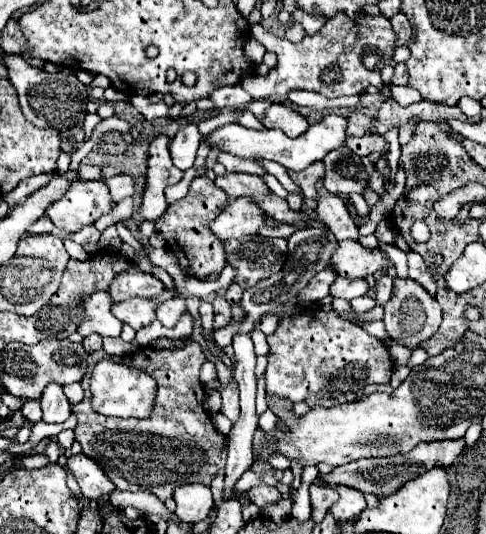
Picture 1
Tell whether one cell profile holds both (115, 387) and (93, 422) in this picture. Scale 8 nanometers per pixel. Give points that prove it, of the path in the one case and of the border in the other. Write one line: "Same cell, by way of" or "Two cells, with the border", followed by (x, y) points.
Two cells, with the border (115, 359), (101, 360), (93, 366), (92, 380), (90, 381), (92, 407), (96, 410), (96, 413), (101, 413), (102, 415), (142, 419)

